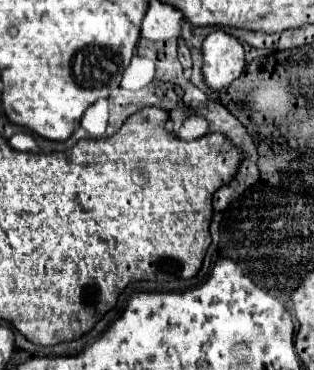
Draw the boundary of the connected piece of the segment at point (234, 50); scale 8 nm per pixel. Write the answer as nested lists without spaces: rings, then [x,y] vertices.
[[[223,29],[207,35],[203,41],[203,75],[211,89],[231,85],[245,67],[245,49],[241,41]]]

